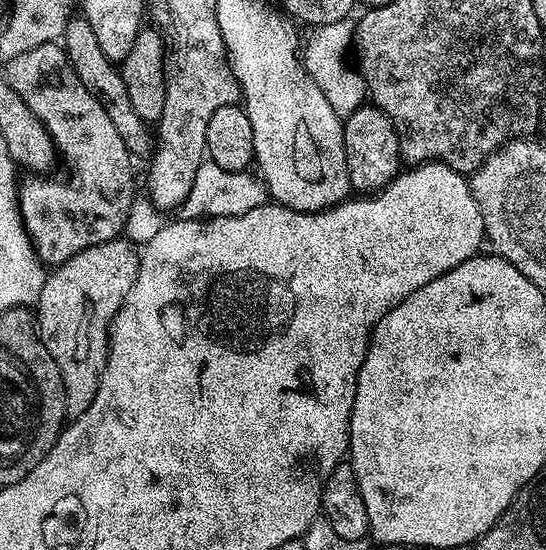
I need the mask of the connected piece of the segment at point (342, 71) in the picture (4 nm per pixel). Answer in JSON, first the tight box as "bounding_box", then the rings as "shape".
{"bounding_box":[304,18,368,118],"shape":[[[347,18],[340,22],[319,24],[313,29],[310,41],[304,44],[304,63],[306,73],[324,90],[324,98],[328,98],[328,106],[336,110],[336,114],[343,118],[353,114],[356,109],[367,103],[368,93],[366,83],[361,72],[353,63],[346,61],[352,52],[354,42],[355,21]]]}

